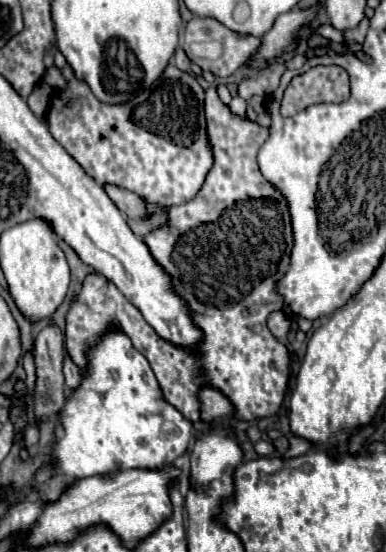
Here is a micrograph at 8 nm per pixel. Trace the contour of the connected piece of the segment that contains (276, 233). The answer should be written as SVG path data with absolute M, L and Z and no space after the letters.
M211 85L205 93L205 115L207 115L207 131L215 155L215 165L209 171L207 181L203 189L195 195L195 199L191 199L185 205L165 209L165 213L169 215L167 227L161 227L145 237L145 243L149 245L157 263L163 265L167 273L171 273L175 291L187 301L197 327L203 329L205 337L201 345L195 351L189 351L163 341L109 279L101 275L87 275L77 301L71 305L67 313L65 347L71 359L77 363L77 367L83 369L85 349L95 345L107 329L117 325L131 337L135 349L147 357L163 389L165 399L173 407L177 407L185 419L189 419L191 423L199 421L197 391L201 385L213 385L231 399L231 403L237 409L235 411L237 419L251 421L275 415L283 403L285 389L289 383L289 355L285 345L279 343L269 333L267 315L283 307L283 299L277 293L277 281L285 275L289 267L289 257L293 247L291 219L283 195L269 181L265 181L265 177L257 167L257 151L269 137L269 131L245 117L241 119L233 115L231 109L225 103L221 103L215 85Z

